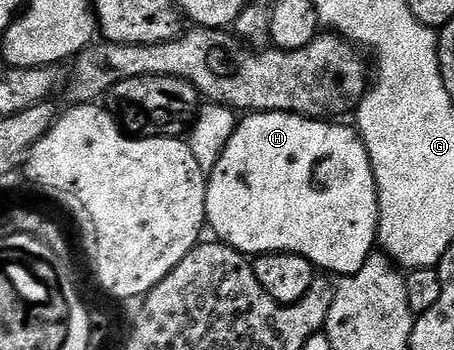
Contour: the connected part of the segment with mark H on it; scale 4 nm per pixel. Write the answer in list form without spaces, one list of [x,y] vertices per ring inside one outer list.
[[[255,111],[246,114],[238,122],[231,141],[227,141],[227,149],[219,157],[215,169],[208,172],[207,201],[205,202],[205,221],[208,230],[213,230],[218,240],[233,247],[246,257],[258,255],[302,255],[314,268],[323,270],[333,277],[344,277],[359,273],[369,256],[374,254],[378,246],[377,226],[379,225],[379,201],[377,200],[377,186],[375,185],[375,173],[371,169],[369,154],[365,148],[365,142],[361,139],[361,133],[356,126],[345,124],[345,121],[326,121],[324,119],[308,119],[305,115],[296,115],[286,111]]]

